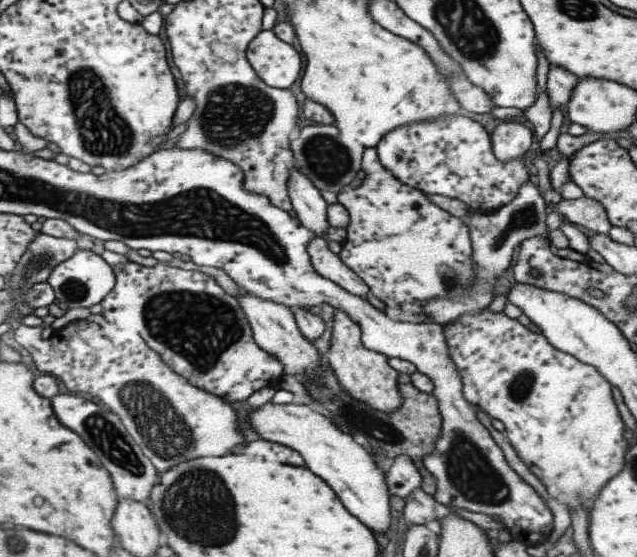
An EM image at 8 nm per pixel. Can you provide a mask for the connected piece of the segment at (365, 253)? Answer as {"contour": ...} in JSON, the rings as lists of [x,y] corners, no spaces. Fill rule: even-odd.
{"contour":[[[374,147],[363,149],[361,170],[365,173],[361,185],[346,189],[336,196],[348,213],[346,236],[337,254],[341,262],[367,285],[369,292],[383,302],[386,316],[395,322],[403,322],[403,306],[421,304],[431,298],[461,298],[467,296],[473,284],[472,245],[467,225],[460,218],[432,204],[422,191],[411,189],[394,178],[379,159]]]}

